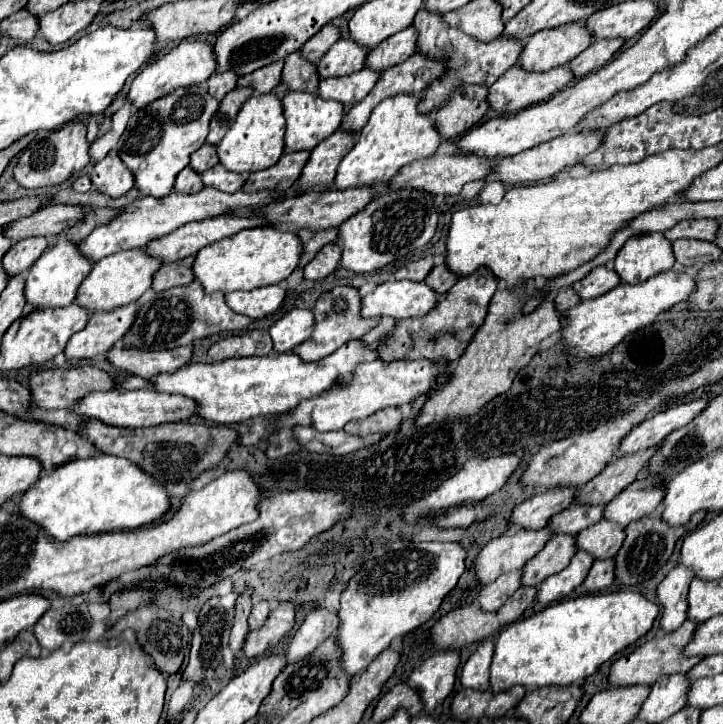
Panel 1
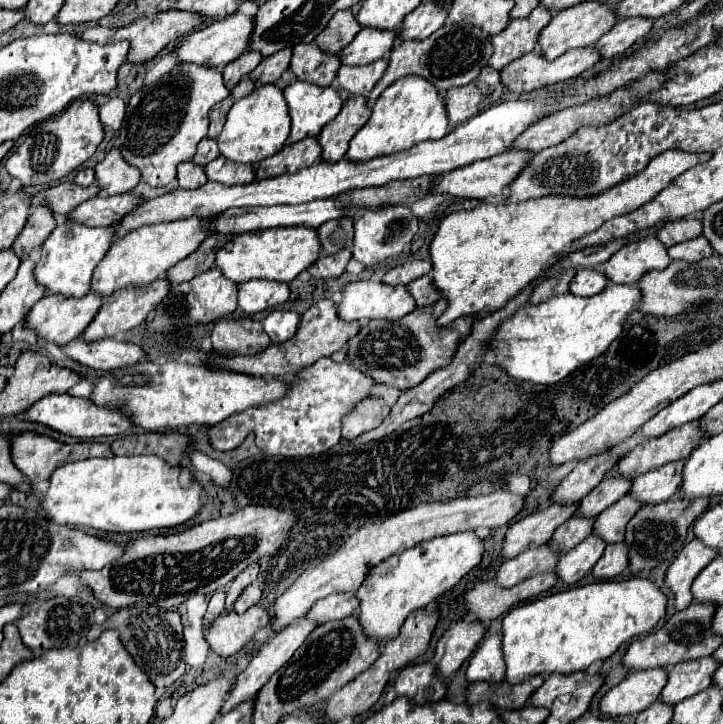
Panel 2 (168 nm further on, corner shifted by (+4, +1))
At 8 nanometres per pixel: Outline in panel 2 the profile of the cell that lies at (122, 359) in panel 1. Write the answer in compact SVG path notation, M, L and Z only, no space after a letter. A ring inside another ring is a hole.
M76 338L66 346L62 346L62 352L74 362L102 372L118 370L144 360L144 352L140 346L118 342L114 338L104 338L96 342L86 342L82 338Z

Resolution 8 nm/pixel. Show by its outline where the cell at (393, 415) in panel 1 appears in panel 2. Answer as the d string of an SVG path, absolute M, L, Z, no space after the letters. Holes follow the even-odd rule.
M364 398L360 400L350 414L342 418L342 438L356 440L360 434L374 430L388 416L390 406L382 398Z

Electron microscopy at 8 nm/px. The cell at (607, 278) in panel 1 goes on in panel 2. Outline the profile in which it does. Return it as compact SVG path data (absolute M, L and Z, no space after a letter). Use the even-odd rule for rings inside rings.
M582 268L576 272L574 280L570 282L570 292L574 296L588 298L594 294L600 294L606 288L606 282L608 278L598 268Z

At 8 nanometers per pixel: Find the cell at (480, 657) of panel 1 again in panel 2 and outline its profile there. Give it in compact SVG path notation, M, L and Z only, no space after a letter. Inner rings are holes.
M488 636L470 656L466 678L468 682L478 682L478 680L502 682L504 674L506 674L506 664L502 652L502 636Z

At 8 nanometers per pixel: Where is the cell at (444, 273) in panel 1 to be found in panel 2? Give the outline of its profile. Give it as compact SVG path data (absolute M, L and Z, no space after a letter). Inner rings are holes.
M420 276L420 278L412 280L406 288L408 288L410 296L416 300L416 306L432 306L440 298L438 290L434 290L434 286L432 286L430 276Z

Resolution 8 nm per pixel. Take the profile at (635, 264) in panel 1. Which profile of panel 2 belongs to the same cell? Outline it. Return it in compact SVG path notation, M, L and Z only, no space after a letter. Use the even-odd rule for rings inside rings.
M646 236L624 244L608 262L604 274L612 284L636 284L646 272L662 270L670 264L664 244L656 236Z

